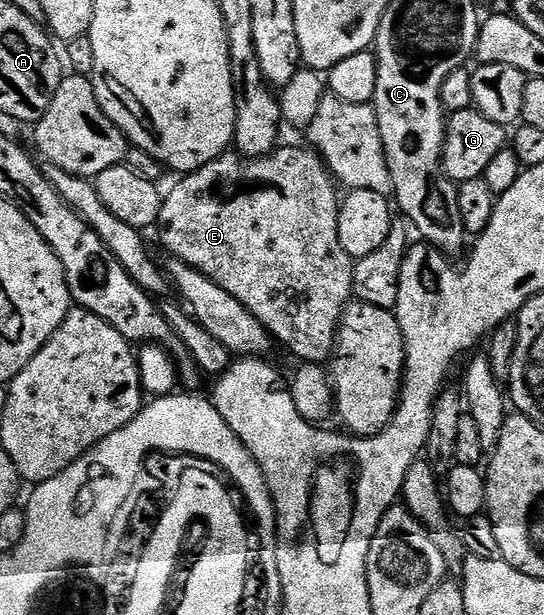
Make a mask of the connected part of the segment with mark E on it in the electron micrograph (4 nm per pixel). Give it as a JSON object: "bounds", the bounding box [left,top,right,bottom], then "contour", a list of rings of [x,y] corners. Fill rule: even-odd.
{"bounds":[156,146,354,364],"contour":[[[279,146],[270,152],[269,155],[257,157],[243,157],[238,153],[227,153],[218,159],[213,159],[208,165],[200,169],[183,174],[182,179],[169,192],[165,192],[160,209],[160,217],[156,224],[156,232],[162,238],[164,246],[170,250],[169,254],[175,259],[192,265],[200,274],[206,275],[220,289],[228,289],[240,305],[244,305],[260,321],[263,327],[270,333],[277,342],[282,342],[292,354],[303,364],[325,364],[333,356],[334,344],[338,337],[338,323],[342,319],[342,311],[347,303],[351,302],[354,289],[354,263],[350,255],[340,245],[340,233],[338,232],[338,208],[340,206],[340,195],[334,192],[335,180],[332,178],[330,168],[326,160],[314,149],[302,147]]]}

